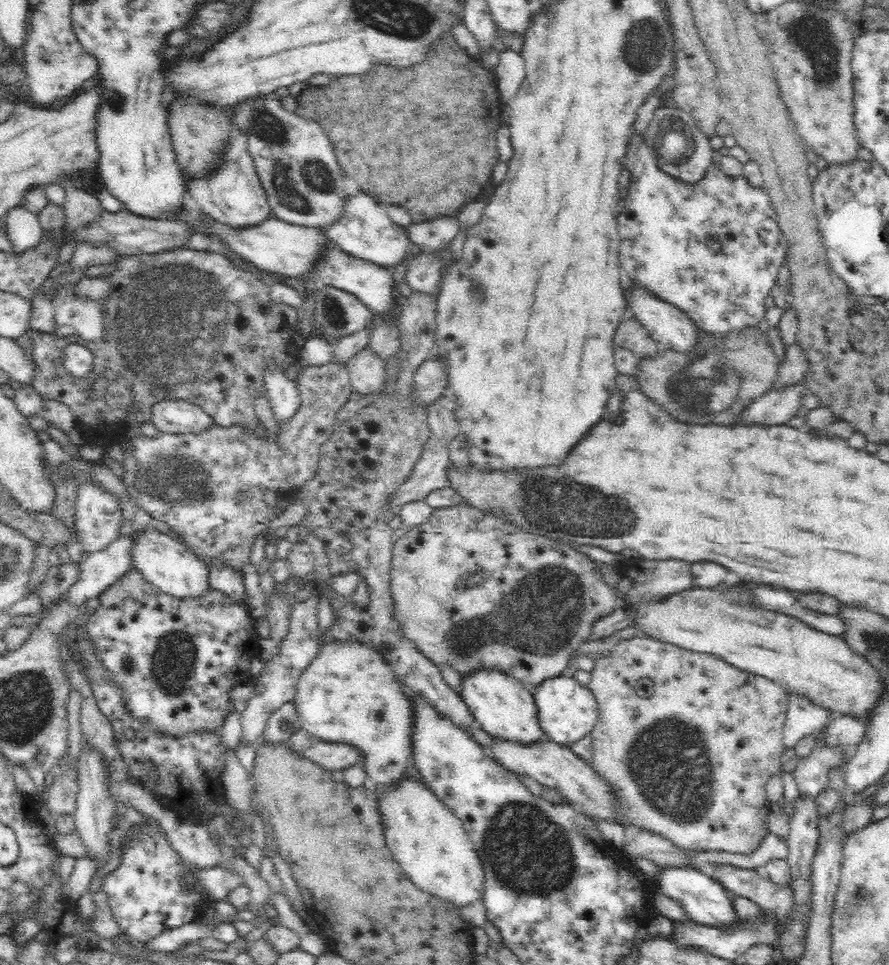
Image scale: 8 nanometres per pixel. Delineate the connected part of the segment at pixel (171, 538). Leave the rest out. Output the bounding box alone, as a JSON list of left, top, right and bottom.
[129,524,209,597]

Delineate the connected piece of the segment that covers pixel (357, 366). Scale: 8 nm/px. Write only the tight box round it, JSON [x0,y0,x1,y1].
[347,344,385,392]

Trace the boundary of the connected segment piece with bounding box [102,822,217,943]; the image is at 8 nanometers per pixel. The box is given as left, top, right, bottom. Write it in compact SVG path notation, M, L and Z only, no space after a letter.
M132 824L121 851L121 862L106 876L102 890L109 898L114 922L126 933L148 943L164 930L197 921L216 905L208 888L200 885L198 870L176 853L160 824Z

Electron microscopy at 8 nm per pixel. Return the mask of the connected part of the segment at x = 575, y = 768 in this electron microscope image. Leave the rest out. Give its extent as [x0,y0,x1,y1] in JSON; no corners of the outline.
[483,737,614,821]

